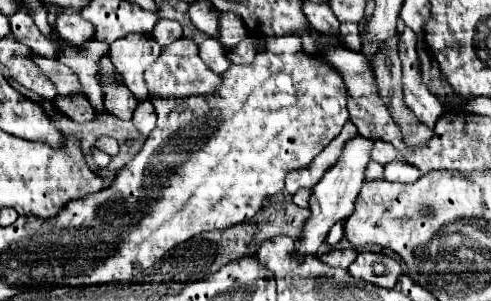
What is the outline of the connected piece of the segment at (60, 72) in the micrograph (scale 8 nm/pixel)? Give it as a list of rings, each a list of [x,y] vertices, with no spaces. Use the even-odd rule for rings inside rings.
[[[35,56],[33,60],[49,76],[49,80],[55,84],[59,94],[63,94],[63,96],[79,96],[79,94],[83,94],[85,96],[77,74],[69,66],[57,62],[57,60],[47,60],[47,58],[39,58],[39,56]]]

